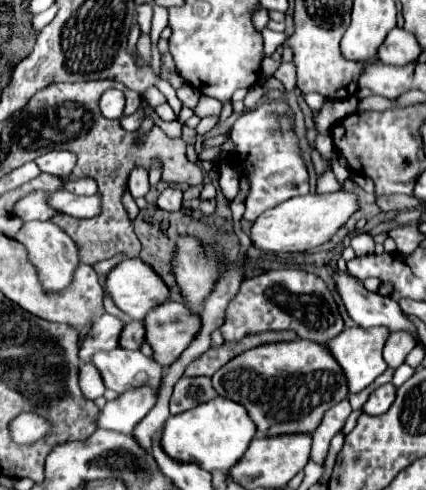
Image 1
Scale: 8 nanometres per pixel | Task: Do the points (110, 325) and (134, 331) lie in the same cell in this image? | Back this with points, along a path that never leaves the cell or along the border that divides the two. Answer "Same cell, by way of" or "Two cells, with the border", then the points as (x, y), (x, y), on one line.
Two cells, with the border (119, 347), (119, 338), (121, 337), (121, 332), (123, 331), (123, 328), (125, 328), (126, 326), (127, 320)

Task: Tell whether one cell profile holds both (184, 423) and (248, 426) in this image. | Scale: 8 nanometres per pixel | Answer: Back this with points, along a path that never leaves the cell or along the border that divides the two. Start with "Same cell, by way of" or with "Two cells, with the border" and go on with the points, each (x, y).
Same cell, by way of (216, 429)

